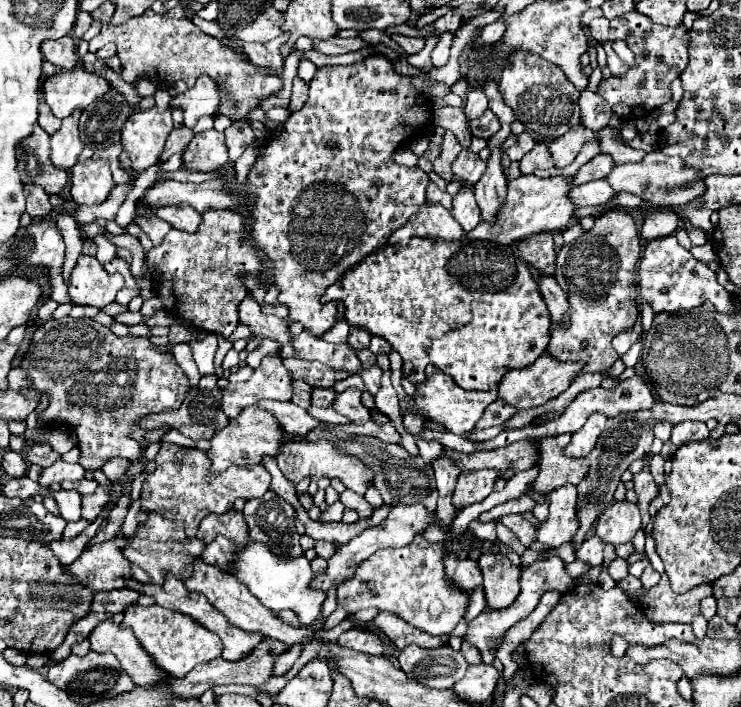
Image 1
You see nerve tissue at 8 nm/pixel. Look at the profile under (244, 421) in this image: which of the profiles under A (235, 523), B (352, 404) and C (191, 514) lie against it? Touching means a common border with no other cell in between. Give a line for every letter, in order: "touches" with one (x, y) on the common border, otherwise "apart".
A: apart
B: apart
C: touches (228, 466)

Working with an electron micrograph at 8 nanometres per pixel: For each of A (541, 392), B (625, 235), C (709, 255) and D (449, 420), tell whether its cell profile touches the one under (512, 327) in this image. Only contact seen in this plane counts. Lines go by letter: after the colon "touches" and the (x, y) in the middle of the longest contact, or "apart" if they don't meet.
A: touches (520, 367)
B: touches (549, 339)
C: apart
D: touches (453, 380)

